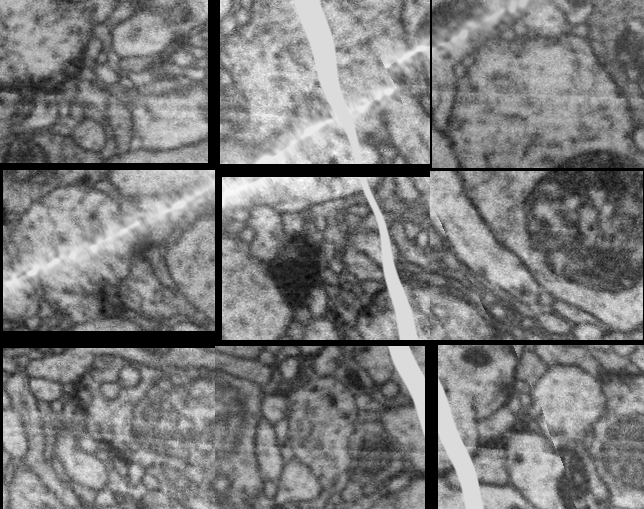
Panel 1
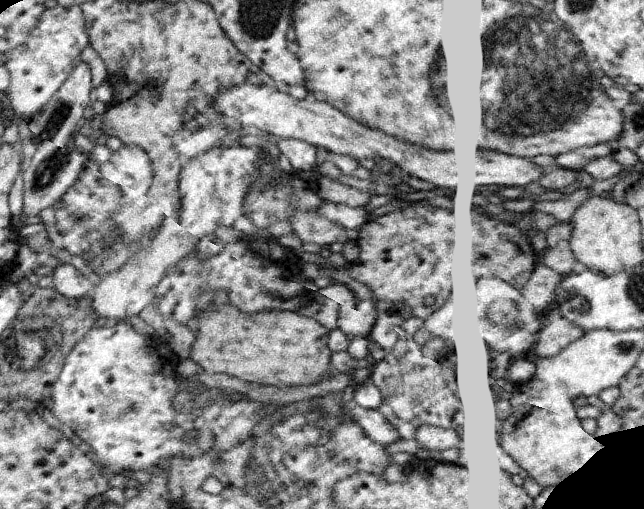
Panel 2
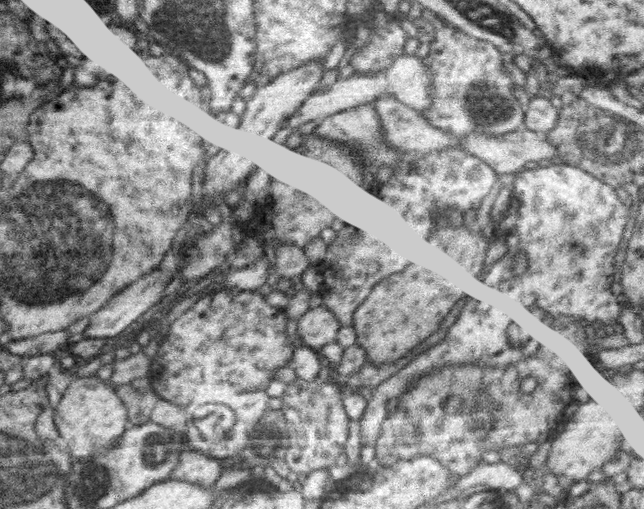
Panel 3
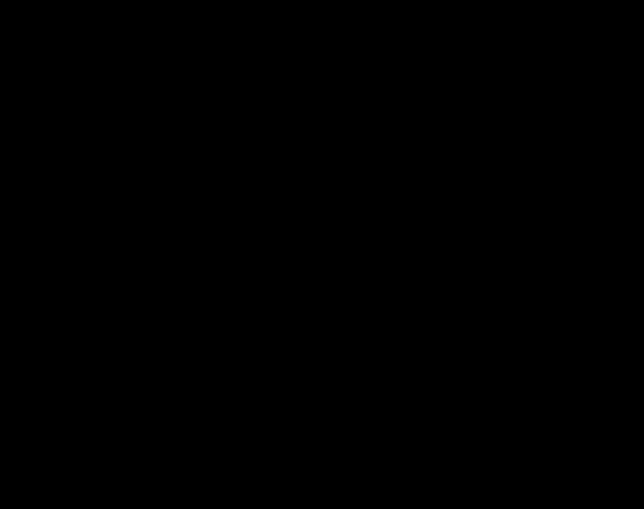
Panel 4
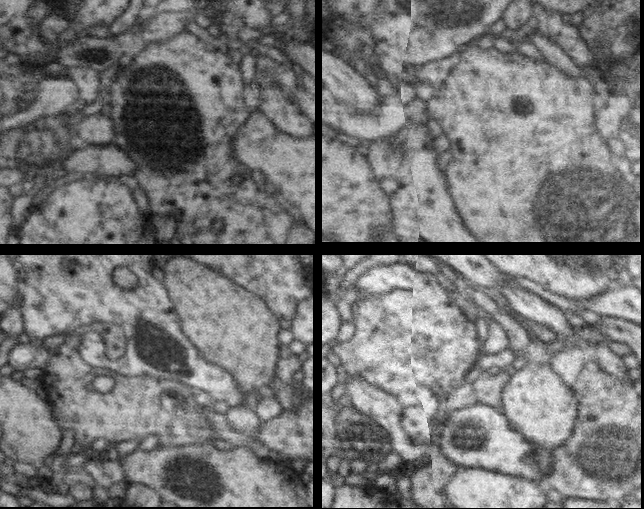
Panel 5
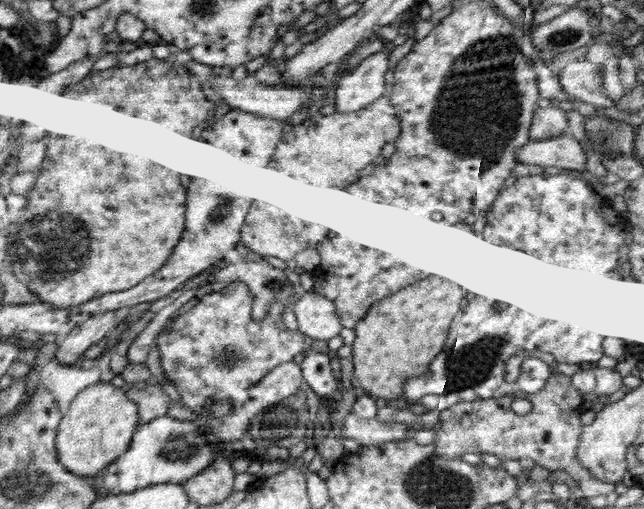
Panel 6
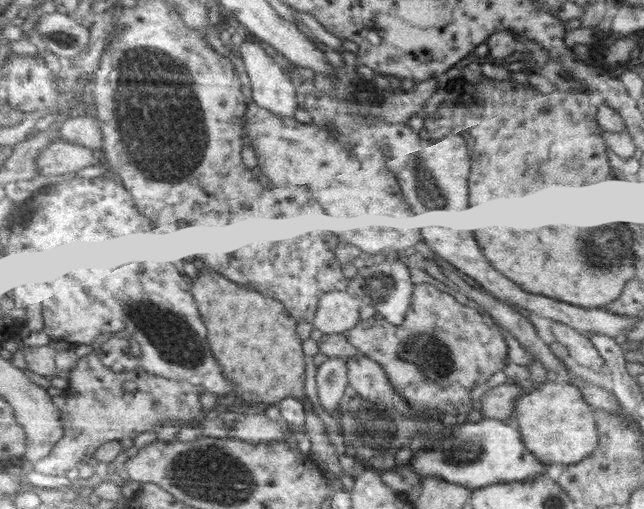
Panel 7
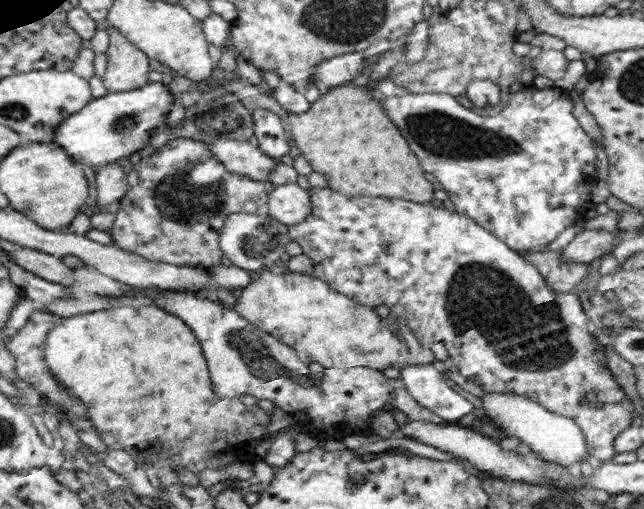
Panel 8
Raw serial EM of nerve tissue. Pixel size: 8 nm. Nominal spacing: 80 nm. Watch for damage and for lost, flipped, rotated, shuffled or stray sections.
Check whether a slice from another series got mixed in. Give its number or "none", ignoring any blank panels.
none

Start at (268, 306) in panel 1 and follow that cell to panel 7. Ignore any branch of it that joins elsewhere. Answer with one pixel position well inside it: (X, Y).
(258, 341)

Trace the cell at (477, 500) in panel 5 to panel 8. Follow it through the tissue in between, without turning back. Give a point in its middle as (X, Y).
(33, 104)

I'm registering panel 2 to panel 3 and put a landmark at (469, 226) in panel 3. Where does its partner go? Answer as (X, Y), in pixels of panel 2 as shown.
(199, 331)

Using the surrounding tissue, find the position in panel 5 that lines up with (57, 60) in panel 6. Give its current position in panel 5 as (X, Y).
(586, 57)

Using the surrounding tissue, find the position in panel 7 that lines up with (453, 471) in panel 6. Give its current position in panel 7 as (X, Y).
(196, 451)

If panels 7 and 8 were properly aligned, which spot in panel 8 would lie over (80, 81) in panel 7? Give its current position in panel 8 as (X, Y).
(603, 314)

